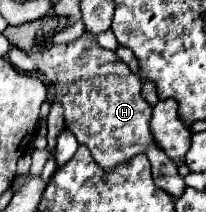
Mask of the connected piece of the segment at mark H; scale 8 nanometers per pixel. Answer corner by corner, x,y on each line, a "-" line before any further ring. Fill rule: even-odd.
86,32
72,42
48,48
38,64
38,72
42,72
46,82
54,84
54,100
64,106
66,128
70,128
80,144
88,146
104,170
114,170
132,156
146,154
152,164
154,182
172,196
182,194
186,184
178,174
178,166
150,136
152,106
140,96
140,80
112,50
102,48
94,34

